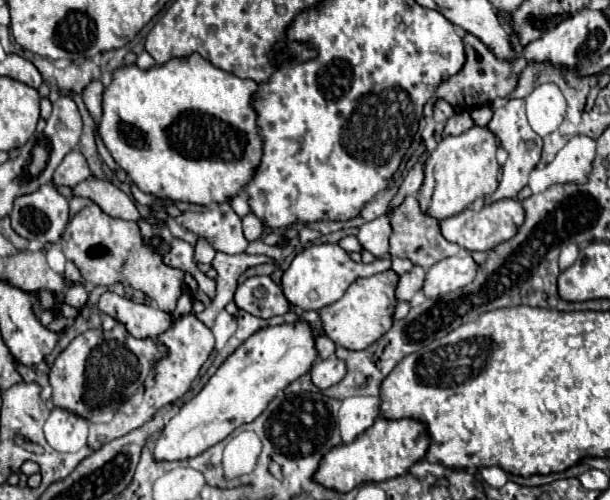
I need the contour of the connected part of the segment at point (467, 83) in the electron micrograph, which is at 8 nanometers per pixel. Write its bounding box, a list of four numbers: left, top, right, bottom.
[425,33,519,119]

